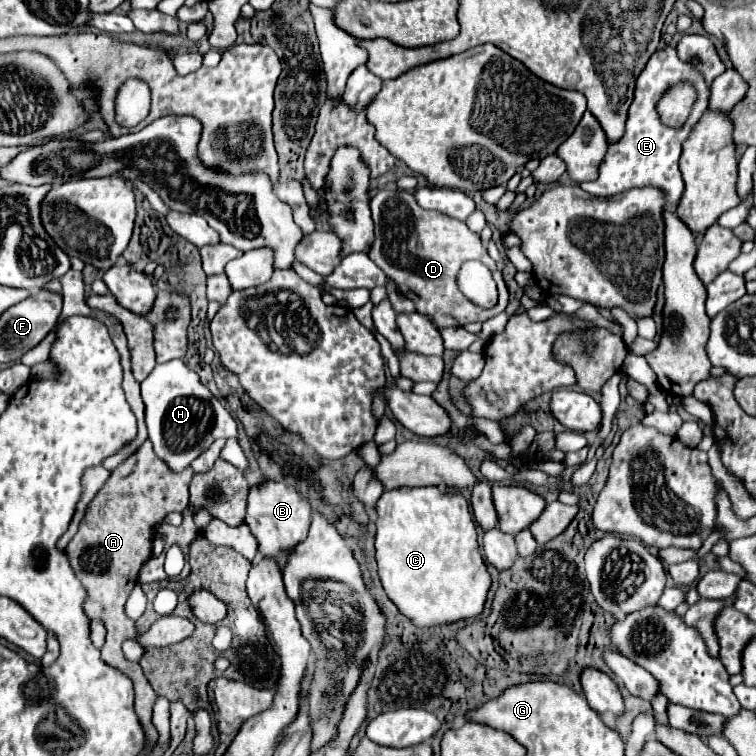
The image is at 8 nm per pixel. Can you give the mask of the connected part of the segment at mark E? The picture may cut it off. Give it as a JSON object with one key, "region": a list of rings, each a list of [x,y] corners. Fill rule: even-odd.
{"region":[[[671,46],[657,50],[649,58],[643,74],[639,74],[639,78],[637,78],[635,98],[629,108],[629,118],[627,118],[627,126],[625,126],[625,138],[621,138],[621,142],[617,142],[617,146],[611,146],[607,150],[607,156],[603,158],[603,162],[599,166],[599,178],[595,182],[583,182],[583,184],[579,184],[579,188],[589,192],[595,198],[611,198],[611,196],[621,194],[631,188],[655,186],[655,188],[663,188],[661,192],[665,192],[667,202],[677,206],[681,200],[681,194],[685,190],[685,182],[683,182],[681,170],[679,170],[681,142],[691,132],[691,126],[701,118],[707,104],[709,104],[709,88],[703,82],[703,76],[695,70],[695,66],[689,62],[681,62],[677,56],[677,50]],[[679,82],[689,82],[695,88],[697,98],[695,98],[695,104],[691,108],[687,122],[681,128],[671,128],[661,122],[661,116],[657,112],[657,102],[663,98],[663,94],[667,90],[671,90]]]}

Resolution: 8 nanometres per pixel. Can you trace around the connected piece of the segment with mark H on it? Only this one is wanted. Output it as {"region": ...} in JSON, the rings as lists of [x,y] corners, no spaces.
{"region":[[[171,360],[167,364],[157,364],[149,378],[141,382],[141,396],[145,402],[145,422],[149,430],[149,440],[153,442],[155,454],[167,462],[175,472],[191,464],[213,440],[217,438],[237,438],[237,422],[225,410],[225,406],[201,384],[199,376],[189,370],[183,360]]]}

